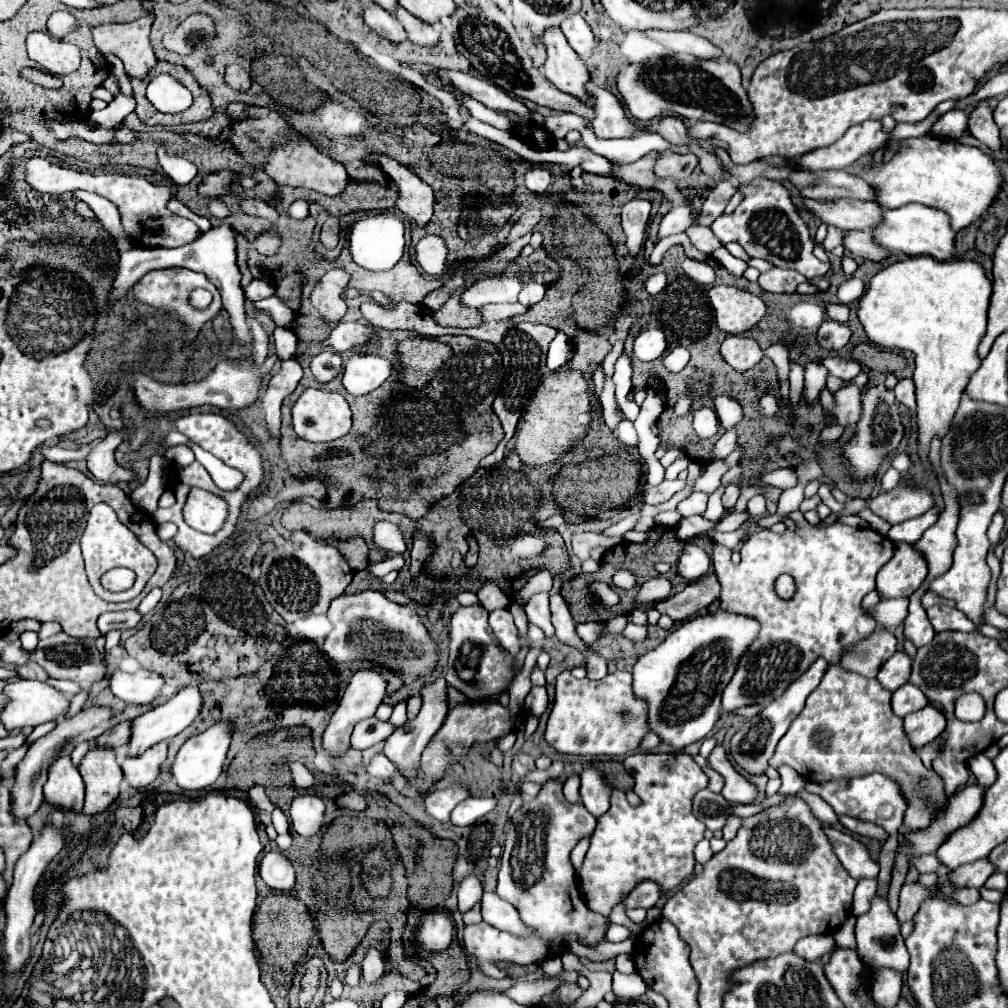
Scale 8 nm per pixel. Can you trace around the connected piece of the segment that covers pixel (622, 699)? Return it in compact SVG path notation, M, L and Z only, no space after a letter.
M618 670L602 680L576 680L570 672L556 678L556 700L546 726L546 742L562 754L588 754L588 756L624 756L640 748L642 738L650 734L648 728L648 702L632 692L632 674Z

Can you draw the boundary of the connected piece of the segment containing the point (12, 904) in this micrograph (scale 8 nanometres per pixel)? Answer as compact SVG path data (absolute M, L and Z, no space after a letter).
M52 824L44 826L44 830L40 832L40 836L36 836L30 844L30 848L18 858L16 866L14 866L14 882L12 888L8 892L8 898L4 902L4 910L6 910L6 964L4 964L4 972L18 972L26 958L30 956L30 938L28 938L28 930L34 922L36 916L36 906L34 906L34 886L38 884L38 880L42 878L44 870L48 868L48 864L60 854L60 850L66 844L66 836L64 836L64 828L56 828Z

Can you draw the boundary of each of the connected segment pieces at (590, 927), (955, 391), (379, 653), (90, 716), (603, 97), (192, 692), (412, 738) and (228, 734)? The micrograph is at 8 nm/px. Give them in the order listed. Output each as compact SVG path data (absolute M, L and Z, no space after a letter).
M556 778L546 780L538 796L526 800L522 808L510 818L496 894L514 904L524 924L538 928L538 936L528 940L506 938L506 932L500 932L486 922L466 926L464 948L468 954L478 958L479 968L486 971L486 975L494 977L494 965L502 960L514 964L532 964L542 956L546 958L550 952L558 954L564 950L564 944L560 944L560 934L564 932L578 934L582 944L596 944L602 938L608 920L588 910L580 896L578 882L574 880L574 868L570 864L572 848L582 838L592 836L594 828L596 818L582 804L568 804L562 794L562 782Z
M918 256L894 262L880 270L872 280L868 292L860 298L858 318L868 334L868 338L882 348L900 348L910 350L916 356L916 402L918 402L918 440L920 454L928 454L928 444L932 436L944 436L948 424L960 404L962 390L982 360L978 356L980 340L986 332L986 312L992 294L992 282L986 276L986 270L978 262L970 260L936 260L930 256Z
M366 590L360 594L338 596L330 604L328 620L332 622L334 628L324 642L324 652L334 662L370 660L378 666L402 672L410 680L422 674L428 676L436 668L438 648L428 636L416 610L410 606L390 602L380 592Z
M102 706L84 708L84 710L80 710L74 718L68 718L68 720L64 718L64 720L60 720L58 726L56 726L50 734L38 738L38 740L28 748L24 760L16 766L16 784L14 784L14 788L12 788L12 796L14 796L14 800L12 800L12 812L14 812L16 818L26 820L26 818L28 818L30 814L34 814L34 812L40 808L40 804L44 802L44 790L42 790L42 788L44 788L44 784L46 784L46 780L48 780L48 768L50 768L50 764L52 764L58 756L70 754L76 744L80 744L80 742L84 742L84 740L94 740L94 738L98 738L98 736L102 734L102 722L106 722L106 720L110 720L110 718L112 718L112 710L110 710L110 708L102 708Z
M588 86L588 92L596 110L592 126L598 138L628 138L638 132L638 126L628 122L624 108L614 94L598 86Z
M186 686L168 702L134 718L130 754L142 754L152 744L174 738L196 720L200 708L202 708L200 690L196 686Z
M444 674L440 676L432 676L432 682L430 684L424 684L422 692L420 692L420 698L422 698L422 708L420 708L420 714L410 720L408 724L402 724L400 728L396 728L392 732L392 736L386 740L384 744L384 754L400 768L400 772L406 776L406 778L414 778L416 776L416 766L418 766L418 760L420 760L420 754L424 750L424 744L430 742L430 738L434 736L434 732L442 726L446 714L448 714L448 684L444 680Z
M216 722L208 730L186 740L184 746L178 750L172 770L170 770L174 782L186 790L202 790L206 786L212 786L224 766L224 760L226 760L226 754L228 754L232 736L234 736L234 728L236 728L234 722Z

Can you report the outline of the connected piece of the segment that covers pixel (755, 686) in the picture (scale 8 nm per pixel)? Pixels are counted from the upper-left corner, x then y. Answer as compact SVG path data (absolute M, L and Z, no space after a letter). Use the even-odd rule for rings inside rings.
M800 510L791 512L790 518L798 524L796 532L786 530L782 536L778 536L770 530L760 530L760 532L750 534L740 550L742 554L740 564L730 562L730 550L726 546L714 544L712 564L722 584L722 594L720 594L722 606L728 606L738 614L752 616L760 622L758 638L748 648L748 652L740 658L736 674L724 690L722 708L726 712L736 710L740 706L770 702L778 698L792 680L796 680L802 672L806 672L806 668L816 660L816 656L822 656L828 664L836 664L846 644L856 644L858 640L862 640L876 628L876 622L864 616L860 602L870 590L876 588L878 570L894 554L893 542L874 530L852 528L842 522L834 522L828 528L816 530L804 520L804 515ZM778 574L790 574L796 580L796 594L788 602L780 600L774 592L774 580Z

